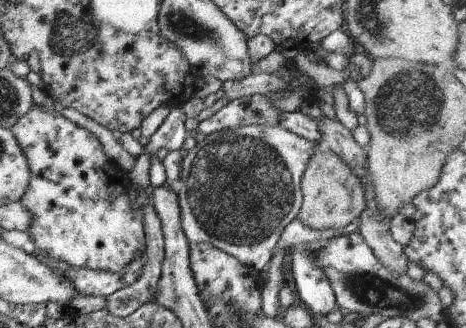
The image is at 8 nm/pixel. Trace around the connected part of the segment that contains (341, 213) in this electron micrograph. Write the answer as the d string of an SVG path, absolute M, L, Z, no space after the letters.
M321 141L316 144L318 147L300 181L302 206L297 218L311 229L342 230L353 219L360 217L366 208L364 189L360 177L352 172L348 164L336 153L325 149Z

